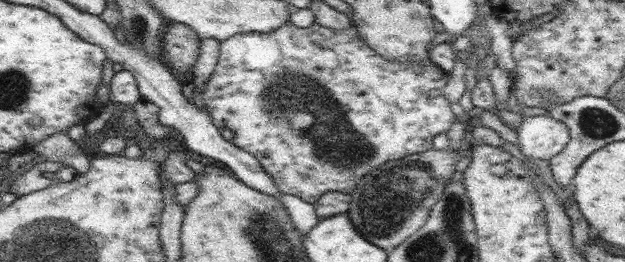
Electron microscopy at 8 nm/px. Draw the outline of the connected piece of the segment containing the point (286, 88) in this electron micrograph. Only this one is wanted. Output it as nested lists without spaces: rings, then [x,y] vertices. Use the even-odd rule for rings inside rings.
[[[289,21],[269,33],[237,33],[221,41],[219,62],[208,80],[201,96],[218,129],[230,129],[234,135],[233,144],[253,154],[283,194],[299,197],[312,204],[328,192],[342,192],[351,195],[355,185],[361,181],[361,177],[365,177],[372,169],[385,162],[401,159],[405,155],[413,155],[433,148],[433,138],[437,134],[449,131],[451,125],[456,121],[451,103],[440,93],[441,87],[445,87],[449,81],[448,72],[433,63],[431,65],[425,62],[393,63],[385,60],[369,48],[369,45],[359,37],[357,27],[353,25],[343,31],[333,31],[329,27],[319,25],[316,21],[307,28],[297,27]]]

